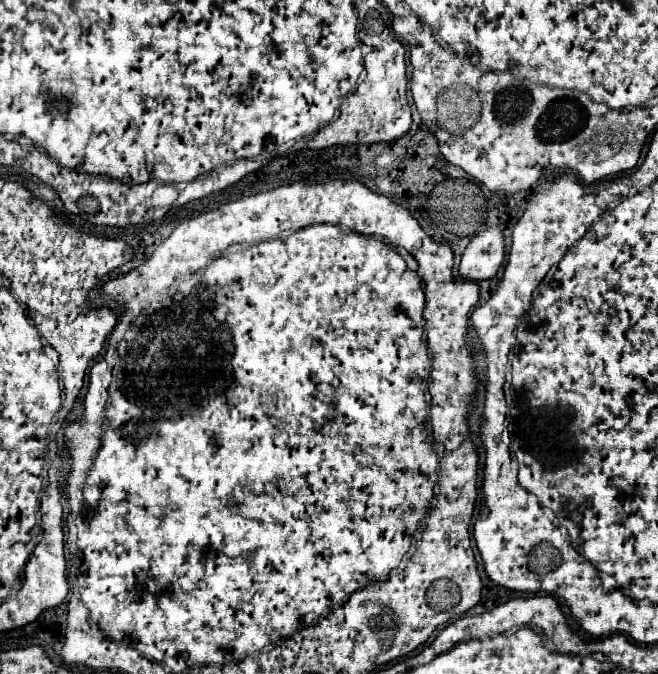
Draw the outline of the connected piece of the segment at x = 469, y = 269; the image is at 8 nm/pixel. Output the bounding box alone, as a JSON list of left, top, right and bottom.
[458,229,504,283]

